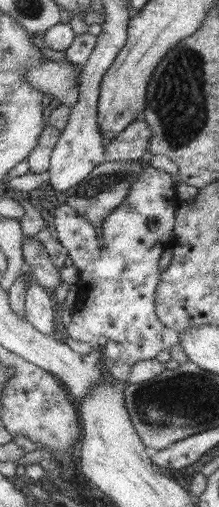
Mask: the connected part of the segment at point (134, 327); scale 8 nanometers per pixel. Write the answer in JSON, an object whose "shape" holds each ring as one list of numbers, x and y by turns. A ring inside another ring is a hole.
{"shape":[[146,159,140,161,141,173,135,182,129,185,129,191,125,200,119,204,103,220,101,224,101,238,103,247,99,249,97,234,84,223,80,216,77,216,73,207,67,206,65,202,60,206,55,206,49,211,49,219,55,230,57,240,65,248,69,260,78,270,77,290,78,297,70,311,70,323,66,336,73,341,87,342,91,350,95,351,104,346,115,346,117,356,115,360,101,363,104,373,124,384,128,385,128,374,136,362,154,359,161,350,168,351,170,346,180,344,180,336,176,330,165,328,160,319,153,316,153,294,156,294,155,286,159,281,159,270,157,270,157,260,165,246,171,242,169,234,173,227,173,212,177,207,177,198,173,190,173,180,169,174,163,170,153,169,147,164]]}

